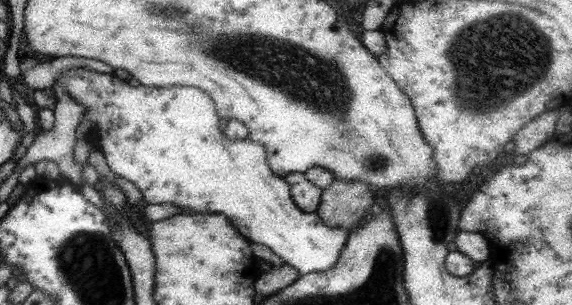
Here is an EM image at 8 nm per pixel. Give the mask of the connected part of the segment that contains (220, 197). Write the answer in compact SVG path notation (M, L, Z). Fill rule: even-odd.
M85 67L67 69L67 71L63 71L58 80L63 81L67 85L66 93L68 96L75 103L85 108L83 121L88 121L92 128L92 136L88 140L92 142L94 147L103 152L107 165L115 175L125 177L127 181L135 183L143 194L143 200L148 204L164 205L167 203L167 205L175 205L177 208L190 210L194 213L223 214L245 239L253 243L259 243L262 246L270 247L275 255L281 257L285 264L294 267L301 275L330 270L338 262L341 250L345 247L345 243L347 243L349 231L340 227L329 227L328 224L321 221L317 212L305 213L297 208L291 196L290 185L284 178L278 178L271 171L263 144L253 143L251 139L231 141L231 139L227 139L221 133L221 127L219 127L220 119L219 115L217 115L217 109L215 109L215 103L209 99L209 95L205 95L205 91L201 91L197 87L181 87L181 85L177 85L177 87L161 87L161 89L157 89L157 87L143 87L143 85L131 87L131 85L127 85L125 81L121 81L114 74L97 73L97 71L85 69Z

